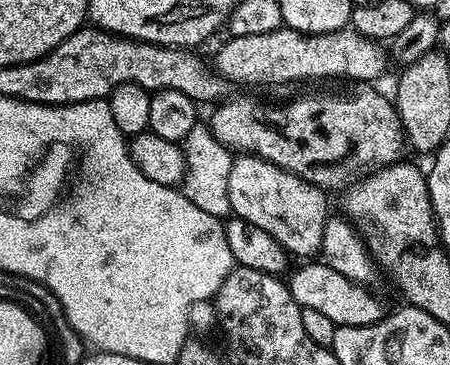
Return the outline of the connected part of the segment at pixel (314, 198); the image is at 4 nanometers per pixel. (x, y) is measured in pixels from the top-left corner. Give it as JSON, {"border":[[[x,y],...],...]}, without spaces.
{"border":[[[238,154],[233,157],[228,174],[231,213],[239,220],[252,222],[252,226],[260,226],[260,230],[268,230],[291,257],[310,258],[321,249],[322,231],[328,219],[326,196],[315,184],[258,156]]]}

